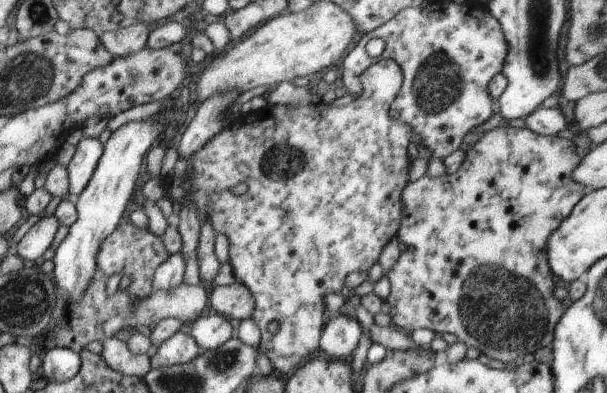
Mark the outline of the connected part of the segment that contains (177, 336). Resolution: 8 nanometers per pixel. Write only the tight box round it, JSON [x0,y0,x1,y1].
[150,330,201,369]

